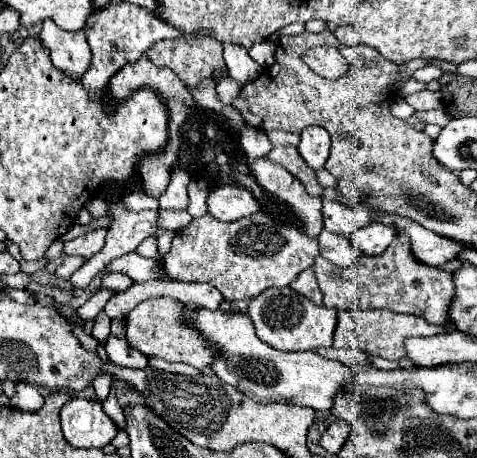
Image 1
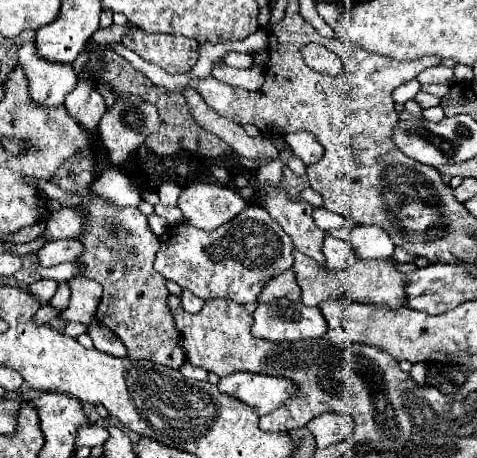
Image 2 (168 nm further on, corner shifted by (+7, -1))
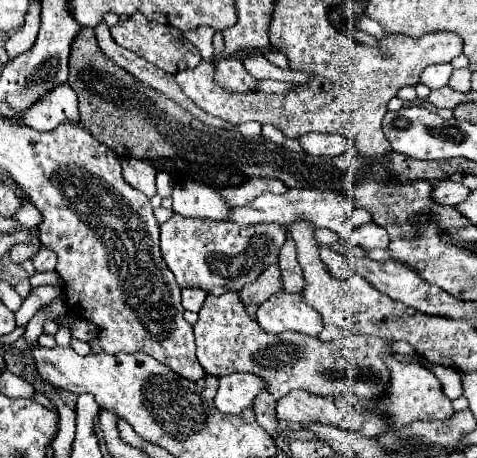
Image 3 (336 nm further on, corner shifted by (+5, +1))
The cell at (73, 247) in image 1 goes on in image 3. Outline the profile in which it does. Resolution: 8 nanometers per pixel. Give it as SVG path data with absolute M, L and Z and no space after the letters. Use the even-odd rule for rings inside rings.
M40 246L40 250L38 250L38 252L34 254L34 258L32 258L32 264L34 264L36 272L48 272L48 270L54 270L54 266L56 266L56 256L54 256L52 250Z

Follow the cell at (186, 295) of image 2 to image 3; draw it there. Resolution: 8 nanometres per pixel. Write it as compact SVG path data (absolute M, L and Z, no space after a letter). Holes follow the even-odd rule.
M186 288L186 290L182 290L182 306L184 306L186 310L190 310L190 312L198 312L198 310L202 308L206 296L208 296L208 294L204 294L202 290Z

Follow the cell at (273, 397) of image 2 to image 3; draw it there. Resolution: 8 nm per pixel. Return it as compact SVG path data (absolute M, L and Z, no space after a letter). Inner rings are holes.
M228 374L218 378L218 390L216 390L216 408L222 414L240 414L244 408L248 408L258 392L264 390L264 382L258 380L258 376L252 374Z

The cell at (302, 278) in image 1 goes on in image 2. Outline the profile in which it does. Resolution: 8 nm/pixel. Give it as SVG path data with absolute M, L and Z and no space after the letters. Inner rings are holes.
M286 270L286 272L278 274L276 278L272 278L264 286L258 302L272 302L274 298L288 298L292 302L300 300L300 288L296 286L296 278L294 278L292 270Z

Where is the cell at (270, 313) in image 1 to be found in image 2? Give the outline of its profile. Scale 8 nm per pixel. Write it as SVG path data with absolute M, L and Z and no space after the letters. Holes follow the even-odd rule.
M280 298L270 304L258 304L254 310L252 336L268 342L316 340L326 334L326 320L314 306L288 302Z

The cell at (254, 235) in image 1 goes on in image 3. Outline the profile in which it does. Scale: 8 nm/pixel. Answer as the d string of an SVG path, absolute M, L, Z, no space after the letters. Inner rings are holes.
M174 214L162 224L160 250L180 288L200 288L212 296L220 296L230 290L238 292L244 284L254 282L268 264L276 264L284 240L286 230L278 224L238 228L232 222L212 222ZM236 256L240 256L240 260L234 260Z

